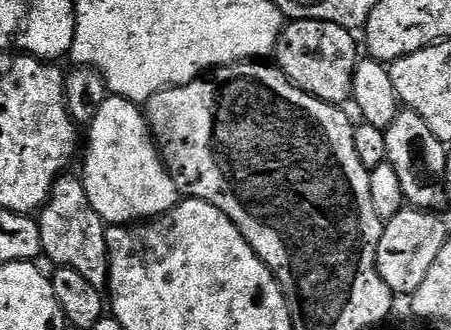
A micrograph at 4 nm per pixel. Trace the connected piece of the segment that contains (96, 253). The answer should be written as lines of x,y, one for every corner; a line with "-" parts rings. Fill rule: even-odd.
63,174
54,183
50,198
37,213
40,230
42,256
51,260
51,265
59,268
71,268
81,274
92,286
105,289
110,282
110,255
106,230
108,225
92,210
88,194
77,175

